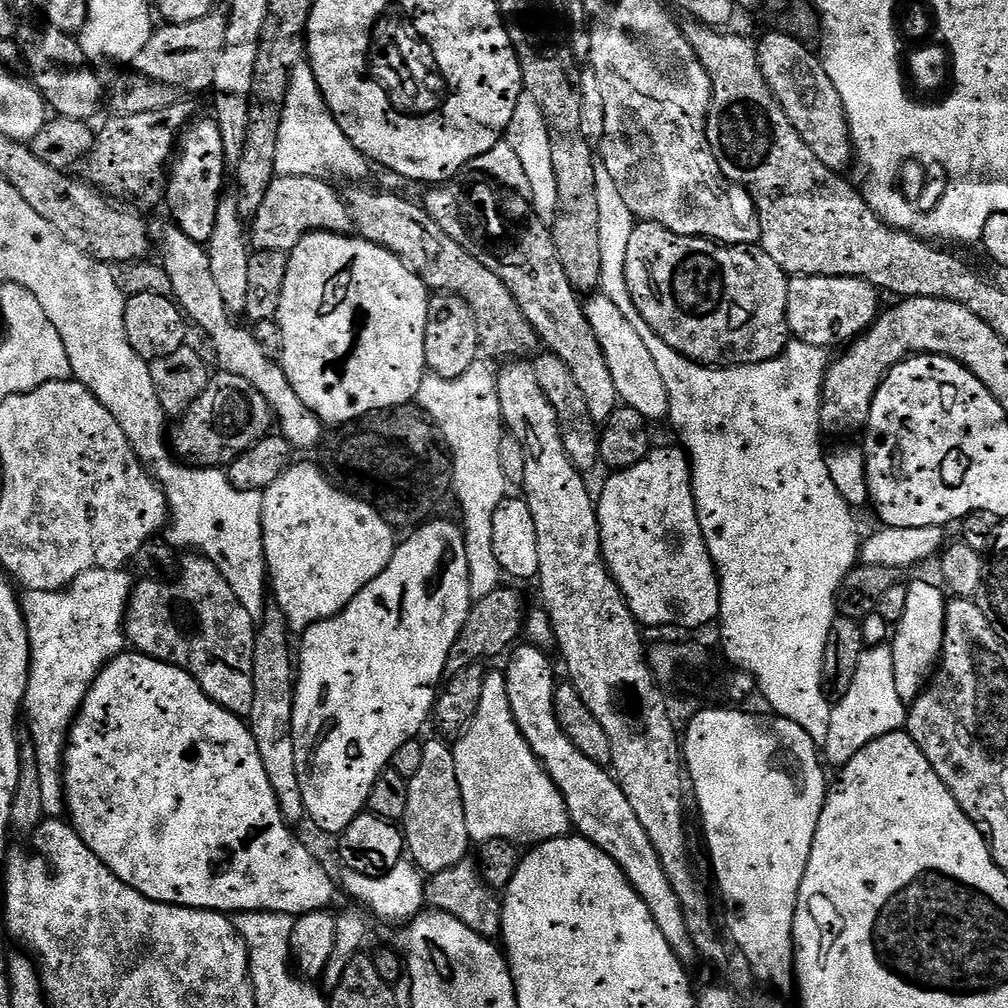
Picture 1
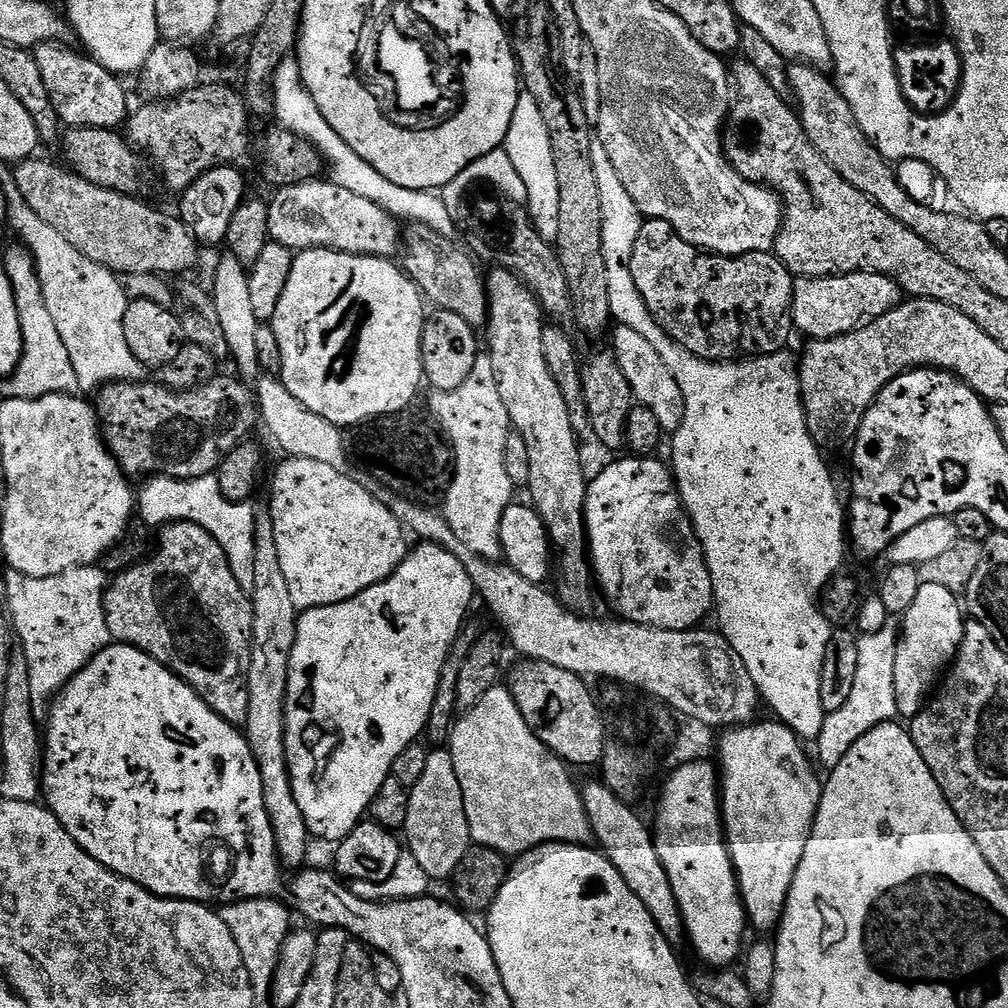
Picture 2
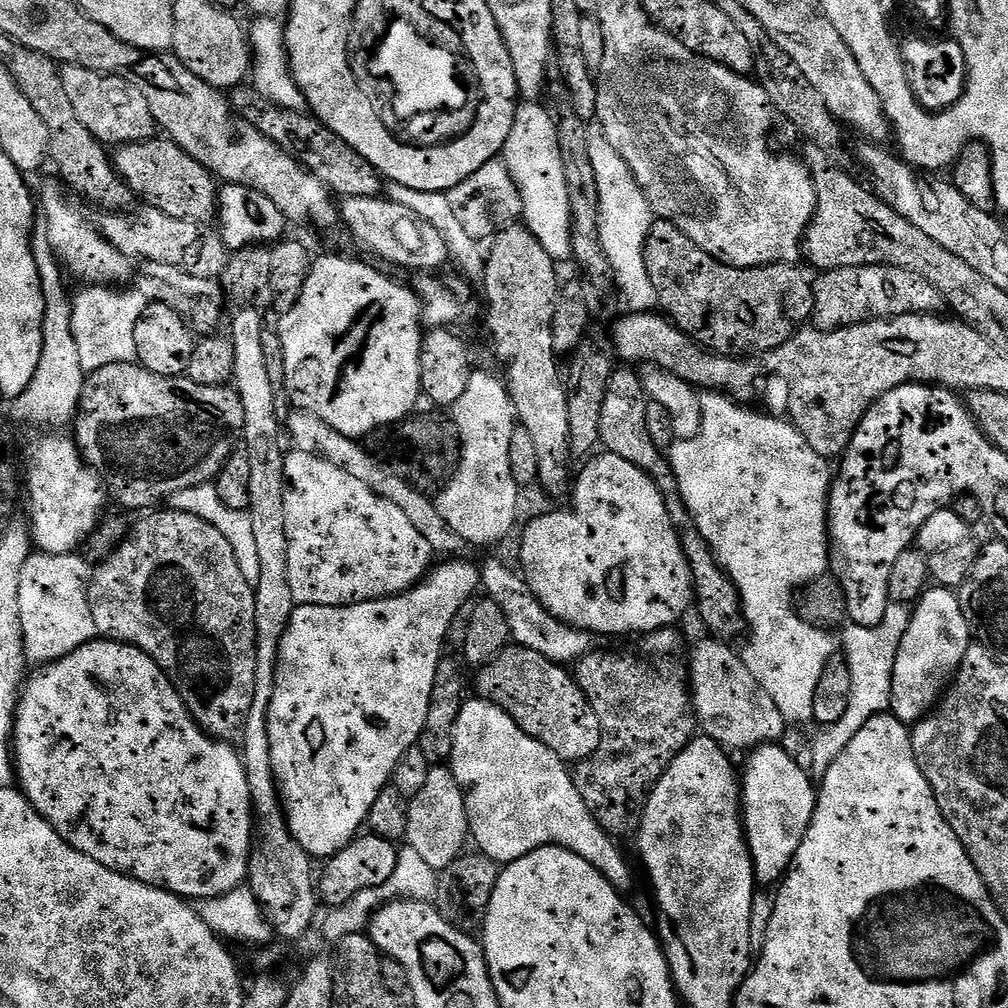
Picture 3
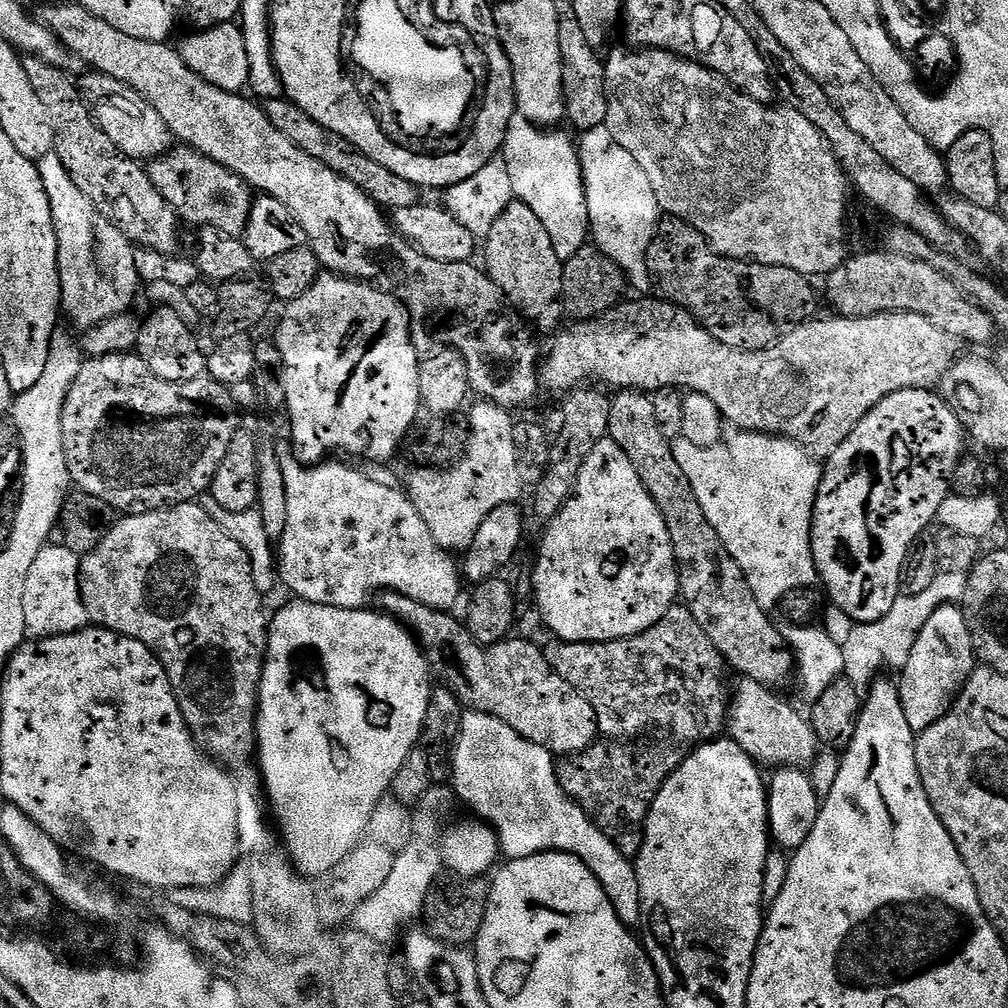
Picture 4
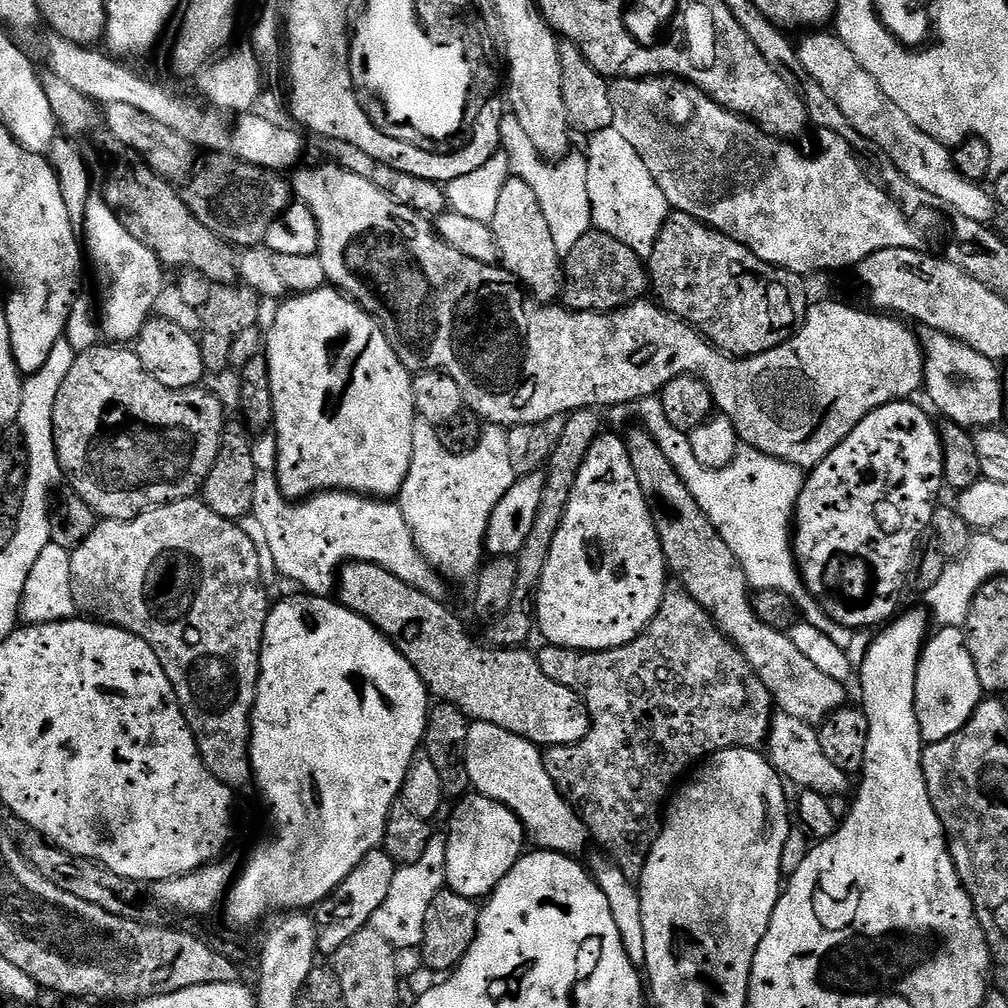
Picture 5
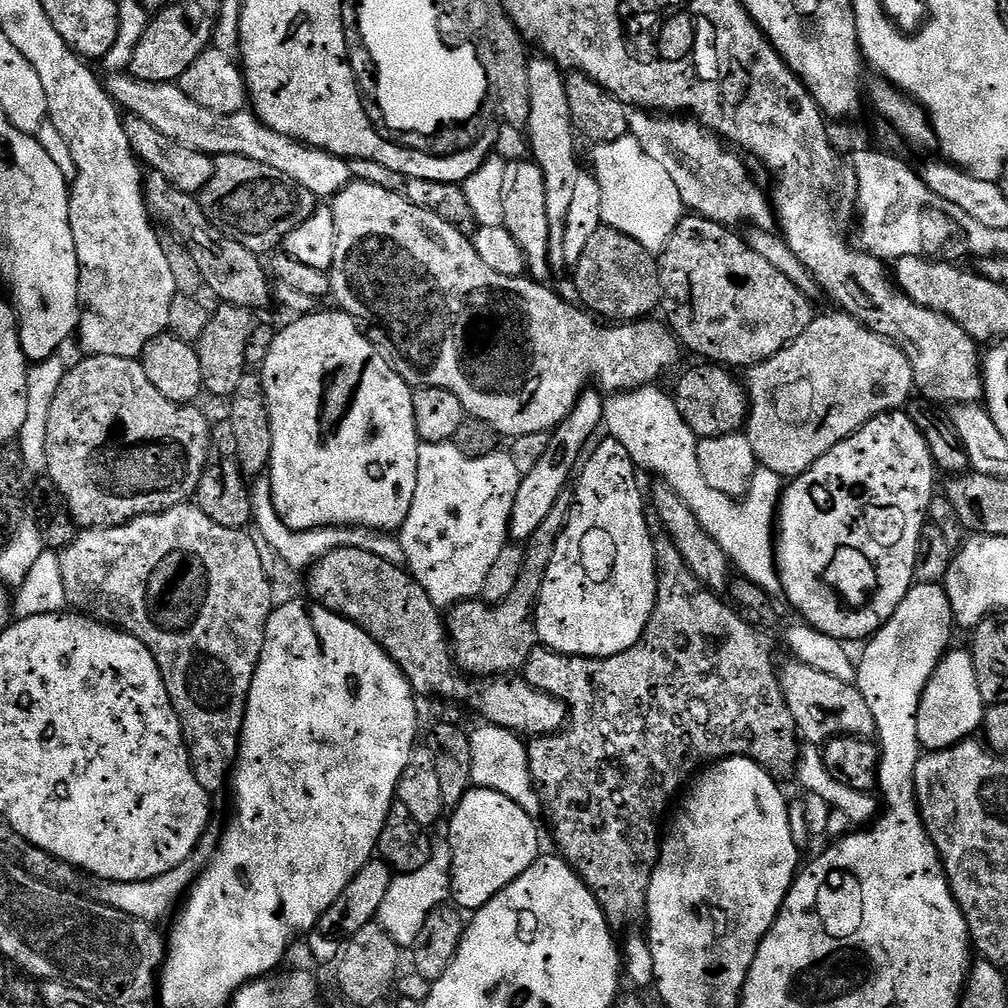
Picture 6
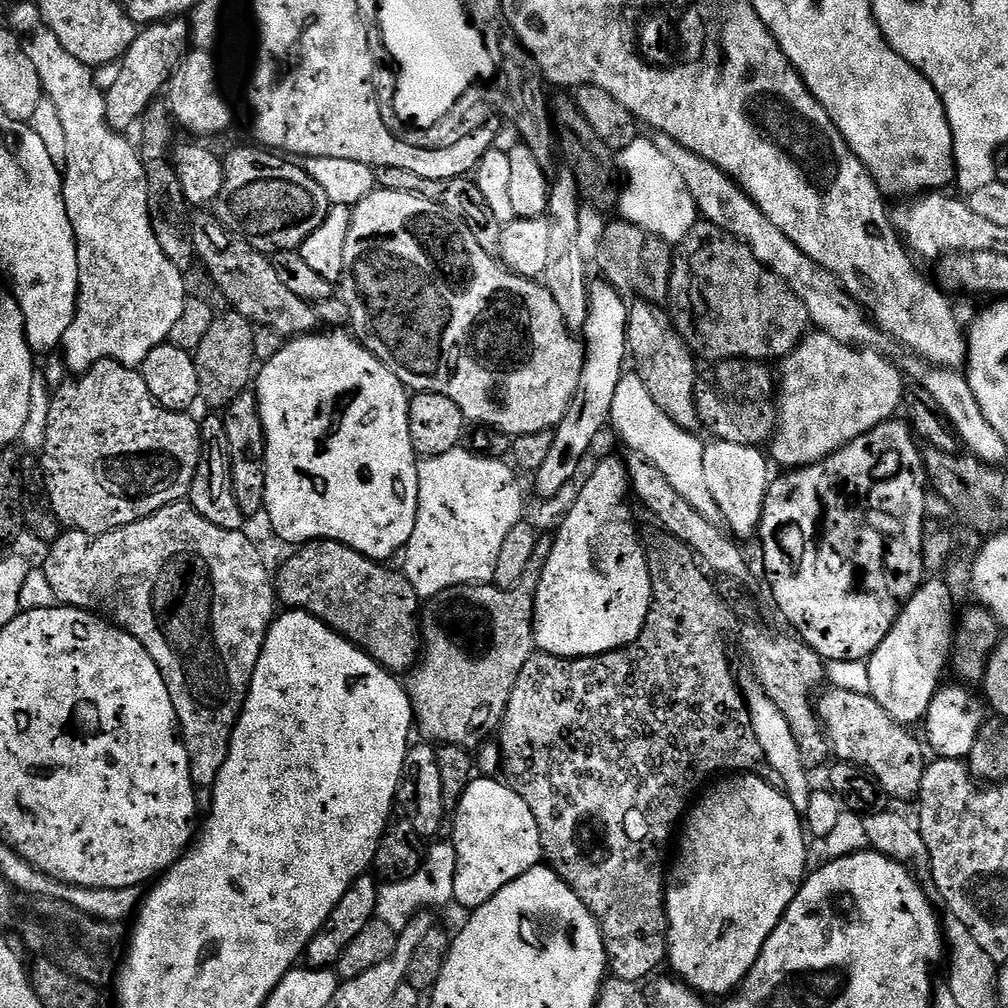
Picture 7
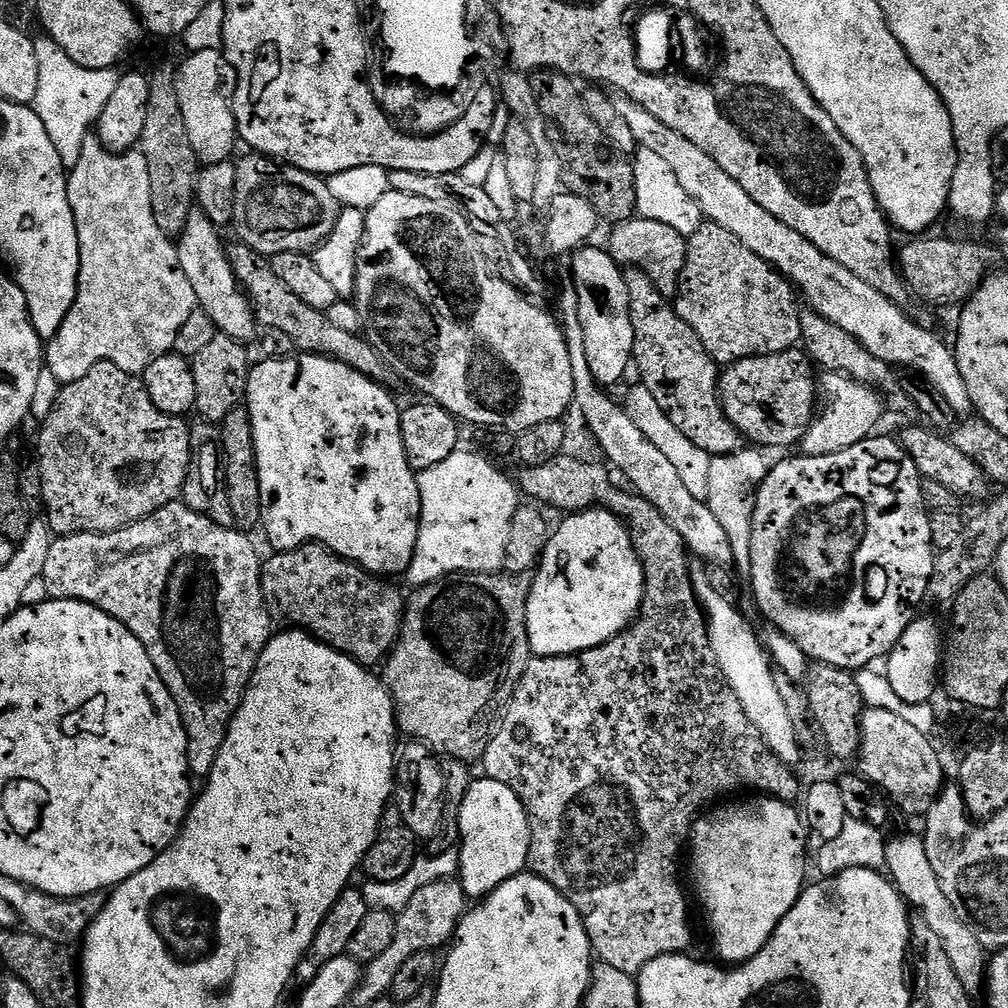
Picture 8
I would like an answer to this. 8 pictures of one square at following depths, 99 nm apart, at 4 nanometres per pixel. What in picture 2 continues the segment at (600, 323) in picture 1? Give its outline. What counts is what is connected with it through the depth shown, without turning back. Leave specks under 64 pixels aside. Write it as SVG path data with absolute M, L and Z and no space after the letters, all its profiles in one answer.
M613 327L610 332L611 336L611 351L616 357L622 374L626 376L626 382L630 384L633 401L639 407L650 410L650 414L654 414L661 433L676 432L678 426L682 426L684 399L682 390L678 390L678 382L674 382L674 374L670 374L666 362L662 362L662 358L658 354L658 350L654 350L654 346L650 346L650 342L646 342L646 338L642 338L642 334L629 328Z

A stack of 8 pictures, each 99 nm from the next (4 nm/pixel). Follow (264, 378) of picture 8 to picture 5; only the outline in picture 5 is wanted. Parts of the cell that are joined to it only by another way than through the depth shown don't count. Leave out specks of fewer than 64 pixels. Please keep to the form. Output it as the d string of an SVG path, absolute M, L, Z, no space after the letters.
M326 286L317 292L305 296L293 295L279 305L276 317L272 320L272 333L266 336L266 355L270 366L270 386L274 394L274 443L276 445L276 477L280 483L282 494L293 502L299 502L313 494L325 490L343 490L354 492L357 496L369 498L392 498L399 493L406 482L406 474L410 474L410 458L414 450L414 426L418 419L414 406L414 390L412 389L413 373L402 366L398 354L394 354L394 346L386 338L382 326L366 310L362 310L343 292Z

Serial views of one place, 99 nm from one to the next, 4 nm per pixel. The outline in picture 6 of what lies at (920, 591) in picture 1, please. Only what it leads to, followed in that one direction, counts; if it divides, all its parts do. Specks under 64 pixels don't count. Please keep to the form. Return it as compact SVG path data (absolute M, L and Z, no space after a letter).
M949 650L934 670L922 702L918 706L918 738L925 753L937 752L975 737L984 723L986 705L978 690L978 674L974 670L971 651Z

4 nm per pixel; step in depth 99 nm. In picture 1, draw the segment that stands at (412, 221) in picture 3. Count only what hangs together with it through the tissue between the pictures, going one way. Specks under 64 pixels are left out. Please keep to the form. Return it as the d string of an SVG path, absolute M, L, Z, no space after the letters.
M279 176L266 190L266 199L258 214L250 222L250 244L257 252L292 252L303 236L312 232L353 231L352 215L347 199L340 196L327 184L327 179L318 176Z

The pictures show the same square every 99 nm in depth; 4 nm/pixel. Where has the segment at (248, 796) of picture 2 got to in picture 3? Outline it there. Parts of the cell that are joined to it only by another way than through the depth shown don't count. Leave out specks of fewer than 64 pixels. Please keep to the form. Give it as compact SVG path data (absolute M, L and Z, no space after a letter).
M103 638L83 644L53 664L37 667L27 677L15 720L15 775L20 791L34 806L34 810L38 810L38 814L42 814L42 818L46 818L46 822L50 822L50 826L54 826L54 830L58 830L58 834L70 842L70 846L94 858L94 862L102 862L102 866L115 872L131 874L138 882L173 892L175 896L189 902L229 896L248 879L248 860L252 857L254 847L252 795L241 753L232 748L235 747L231 743L214 740L198 727L168 675L145 652L129 644Z

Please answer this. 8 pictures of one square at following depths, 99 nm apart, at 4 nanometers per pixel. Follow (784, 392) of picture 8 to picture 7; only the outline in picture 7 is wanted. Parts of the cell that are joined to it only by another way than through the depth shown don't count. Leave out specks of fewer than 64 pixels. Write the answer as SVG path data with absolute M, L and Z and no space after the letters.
M718 360L707 365L708 368L696 378L696 409L701 425L709 428L715 439L738 442L738 446L760 448L771 441L778 423L778 384L767 363L759 360Z

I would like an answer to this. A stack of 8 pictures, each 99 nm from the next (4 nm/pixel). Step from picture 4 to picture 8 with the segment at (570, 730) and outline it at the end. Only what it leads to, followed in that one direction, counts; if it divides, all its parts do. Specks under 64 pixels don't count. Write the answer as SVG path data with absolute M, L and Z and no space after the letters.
M303 544L289 552L277 551L269 560L263 561L260 570L264 605L277 625L284 624L280 626L306 632L369 670L375 669L375 664L380 666L387 661L396 639L400 637L406 596L392 584L395 583L391 579L367 572L321 544Z

